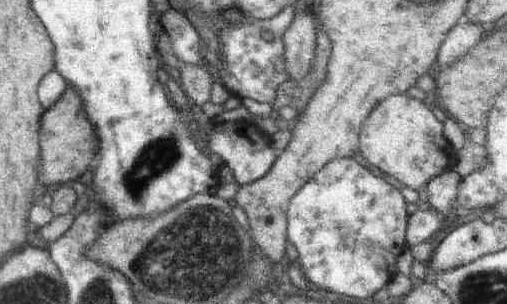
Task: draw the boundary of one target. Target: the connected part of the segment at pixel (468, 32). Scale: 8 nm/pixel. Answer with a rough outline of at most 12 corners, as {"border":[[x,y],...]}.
{"border":[[461,19],[438,49],[435,70],[441,71],[486,32],[481,24]]}

